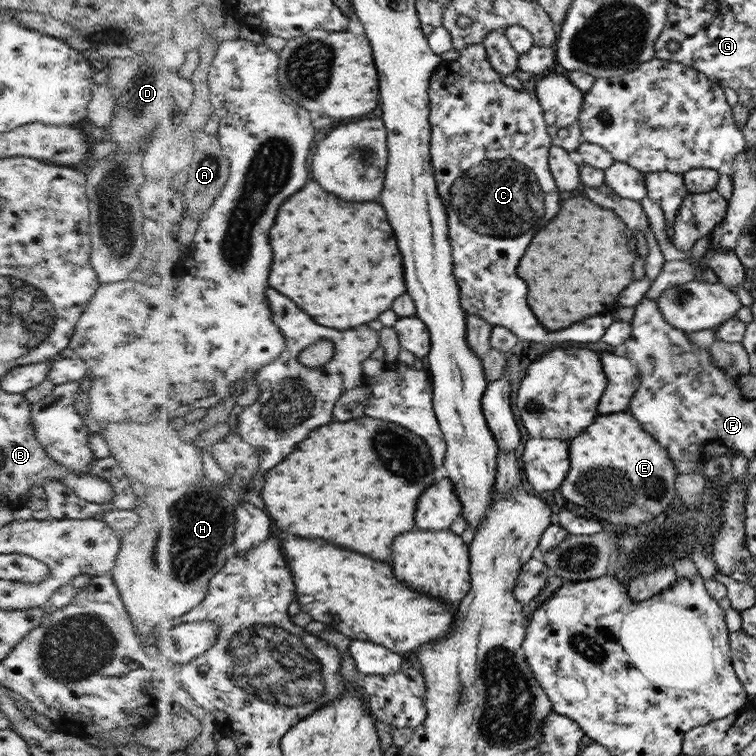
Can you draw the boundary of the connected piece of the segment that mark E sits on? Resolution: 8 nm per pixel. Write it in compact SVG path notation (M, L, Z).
M630 412L620 414L608 414L596 418L592 426L578 438L569 439L572 442L572 472L567 474L568 482L564 482L562 496L578 506L583 506L591 512L596 520L607 520L614 523L622 530L623 528L636 527L644 522L649 522L662 514L666 506L676 496L674 490L674 466L670 462L668 451L651 435L643 429L639 419Z

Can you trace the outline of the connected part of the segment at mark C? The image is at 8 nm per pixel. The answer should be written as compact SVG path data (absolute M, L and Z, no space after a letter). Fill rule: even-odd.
M482 43L468 45L466 48L458 50L458 58L454 61L442 60L431 78L428 93L430 98L431 162L434 164L438 191L446 203L447 215L450 220L450 238L452 248L454 248L455 278L458 280L459 288L462 292L461 302L463 309L467 314L480 315L480 318L486 319L492 326L500 326L511 330L519 340L528 340L528 342L598 342L604 336L608 326L612 324L612 316L592 316L592 318L586 318L584 322L578 322L576 326L568 326L568 330L560 330L560 332L552 334L544 326L540 326L540 322L532 314L530 306L526 304L526 282L522 278L518 278L518 274L516 274L518 260L524 256L526 246L532 242L534 234L538 230L542 230L546 226L546 222L558 214L560 202L563 201L564 197L554 182L554 177L549 169L549 153L554 142L543 117L543 107L539 102L538 95L534 96L534 92L530 94L530 92L518 92L517 89L508 88L500 80L500 75L491 65L490 60L487 58L486 47Z

